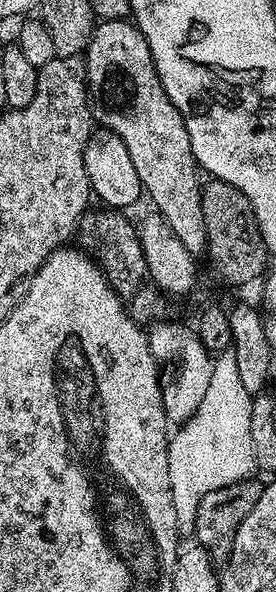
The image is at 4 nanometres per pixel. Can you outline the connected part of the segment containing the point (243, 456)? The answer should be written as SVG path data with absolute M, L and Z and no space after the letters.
M225 350L213 359L212 378L207 393L200 402L198 411L187 422L172 432L169 440L169 476L171 477L171 497L175 501L177 530L182 536L193 535L195 517L199 501L215 489L235 485L244 479L252 479L258 474L255 465L255 449L251 446L251 405L255 396L247 393L247 388L239 377L239 368L235 365L235 353Z

